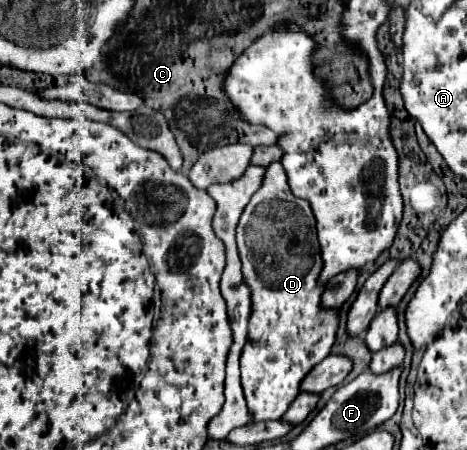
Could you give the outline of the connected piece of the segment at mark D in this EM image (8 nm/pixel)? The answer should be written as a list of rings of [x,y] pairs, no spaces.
[[[280,163],[268,165],[264,185],[260,187],[260,193],[256,193],[256,197],[252,197],[252,201],[246,205],[236,229],[244,281],[252,289],[250,333],[240,357],[240,371],[242,389],[254,421],[282,419],[290,403],[300,395],[304,377],[312,371],[312,367],[316,367],[324,357],[332,353],[332,347],[336,343],[340,309],[322,307],[322,293],[326,285],[318,279],[324,261],[320,257],[320,249],[316,247],[316,243],[312,243],[312,221],[314,213],[310,203],[292,195],[292,189],[288,189],[288,175],[284,167]]]

